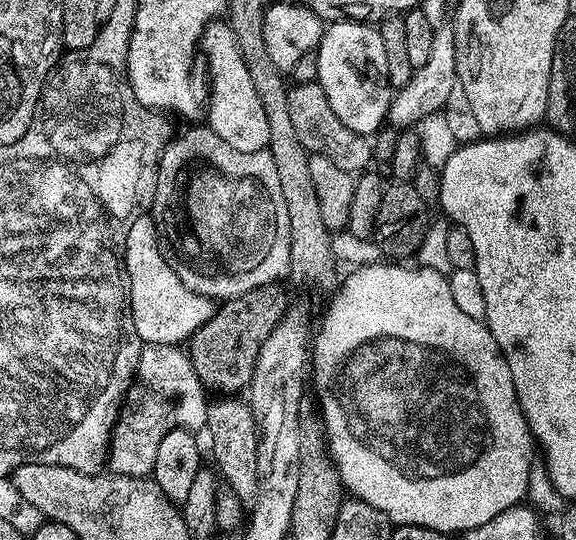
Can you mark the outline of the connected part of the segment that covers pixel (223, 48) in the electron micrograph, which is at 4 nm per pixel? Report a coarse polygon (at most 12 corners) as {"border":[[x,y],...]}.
{"border":[[223,20],[202,33],[208,127],[236,147],[270,144],[252,75]]}

